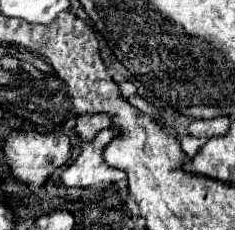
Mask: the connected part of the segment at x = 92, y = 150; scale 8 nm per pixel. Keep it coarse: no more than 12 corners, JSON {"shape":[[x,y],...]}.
{"shape":[[104,129],[64,169],[66,187],[92,187],[122,179],[102,157],[116,129]]}

